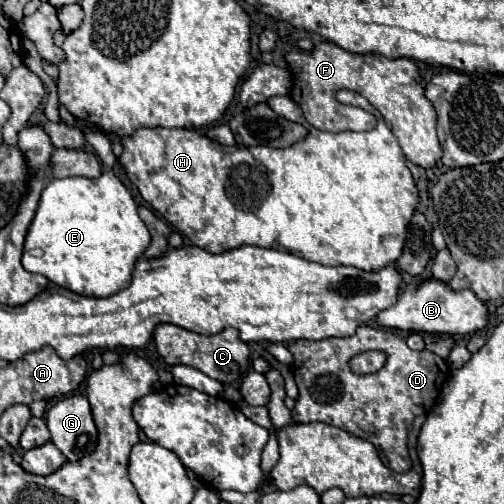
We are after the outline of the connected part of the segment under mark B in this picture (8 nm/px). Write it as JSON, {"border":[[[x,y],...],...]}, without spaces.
{"border":[[[424,280],[416,290],[412,290],[412,284],[406,284],[398,292],[398,300],[388,310],[382,310],[376,316],[378,326],[384,328],[396,328],[406,332],[428,332],[428,334],[474,334],[476,330],[482,330],[486,326],[488,310],[484,302],[480,302],[474,292],[470,290],[452,290],[442,280]]]}

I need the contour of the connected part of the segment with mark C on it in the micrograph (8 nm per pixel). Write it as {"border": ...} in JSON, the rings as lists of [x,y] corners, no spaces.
{"border":[[[160,324],[154,330],[154,342],[158,348],[158,354],[166,360],[166,364],[174,366],[174,364],[186,364],[192,368],[198,368],[200,372],[204,372],[206,376],[222,382],[222,384],[232,384],[236,380],[240,380],[242,376],[246,376],[248,372],[248,356],[250,350],[246,346],[246,342],[240,340],[238,332],[234,332],[234,328],[226,328],[214,336],[202,336],[184,328],[178,328],[174,324]]]}

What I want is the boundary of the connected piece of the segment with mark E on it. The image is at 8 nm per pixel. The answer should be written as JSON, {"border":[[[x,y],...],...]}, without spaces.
{"border":[[[88,131],[85,133],[85,139],[95,150],[96,155],[100,157],[103,164],[102,176],[92,180],[92,178],[56,178],[56,180],[50,180],[46,184],[46,188],[42,190],[42,196],[40,196],[40,202],[38,202],[38,208],[36,208],[36,214],[30,222],[30,228],[28,228],[28,234],[26,234],[26,242],[24,242],[24,252],[22,252],[22,266],[32,272],[32,274],[42,274],[46,276],[50,282],[74,292],[74,294],[80,294],[80,296],[112,296],[114,292],[120,292],[122,288],[126,288],[130,284],[130,276],[132,276],[132,270],[134,270],[134,262],[144,254],[144,250],[150,246],[150,232],[146,228],[146,224],[140,220],[138,216],[138,208],[136,208],[136,202],[132,198],[132,194],[126,190],[126,186],[114,176],[113,166],[115,165],[117,158],[113,154],[111,149],[111,141],[100,132]]]}

